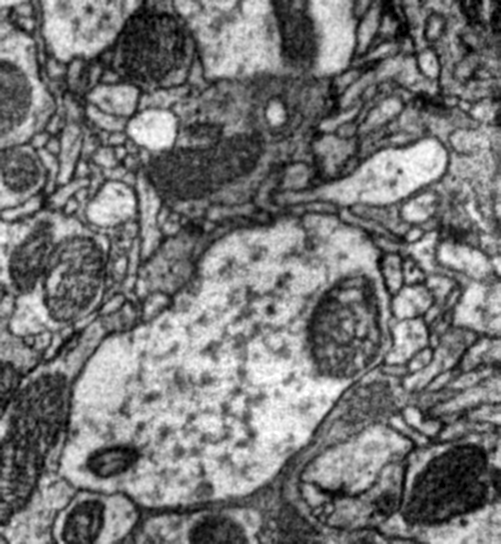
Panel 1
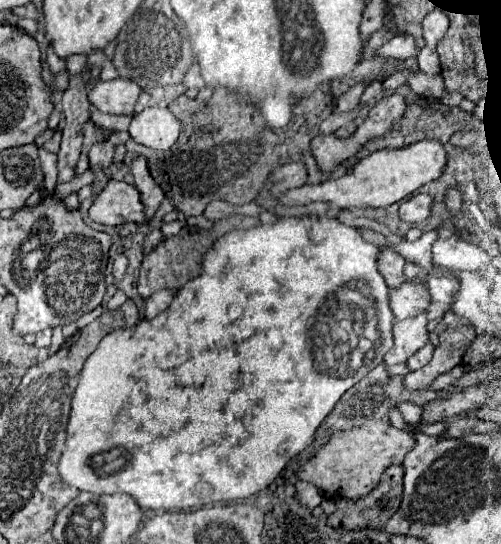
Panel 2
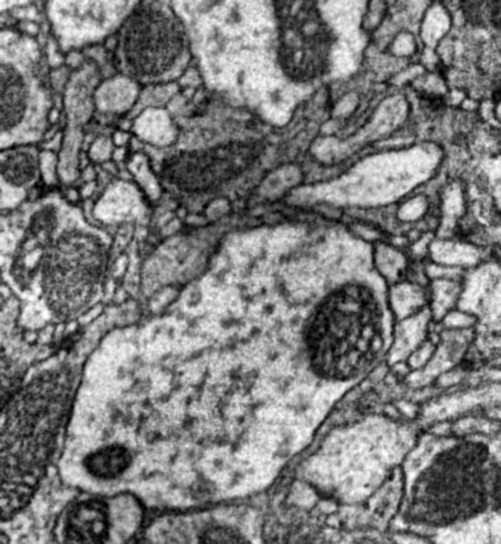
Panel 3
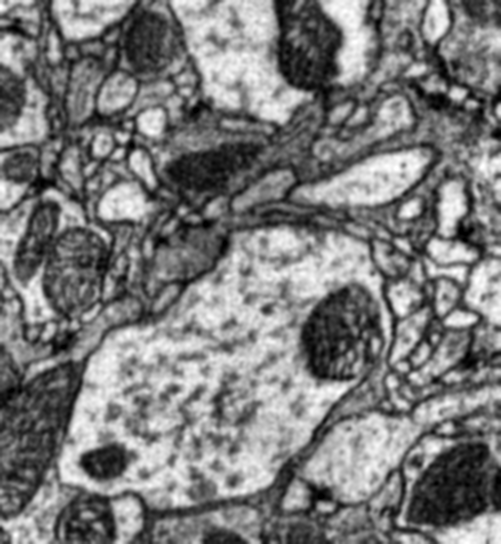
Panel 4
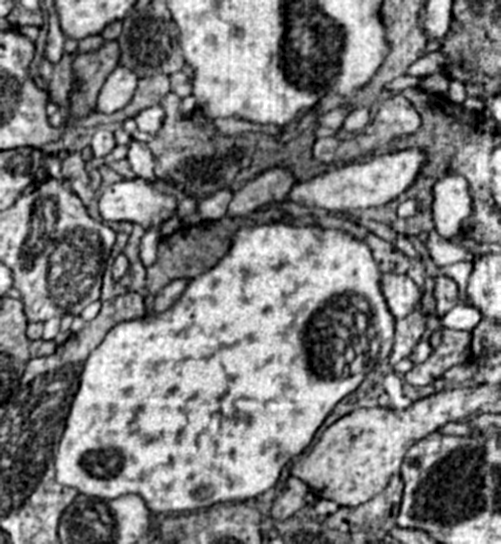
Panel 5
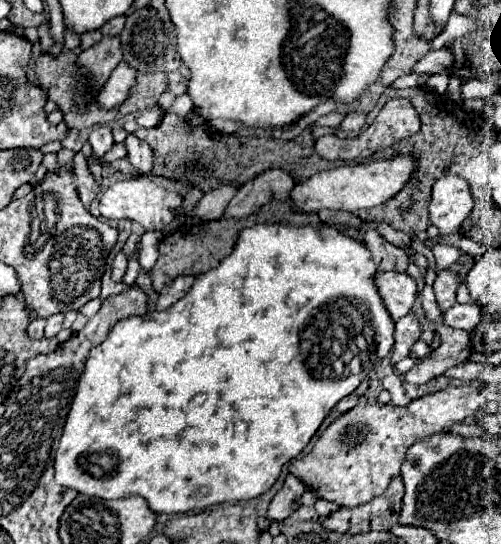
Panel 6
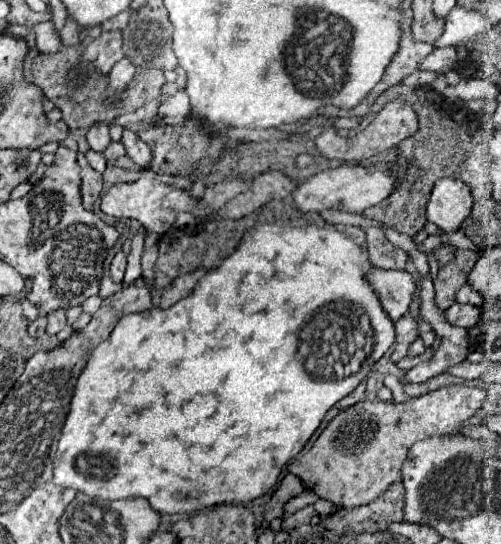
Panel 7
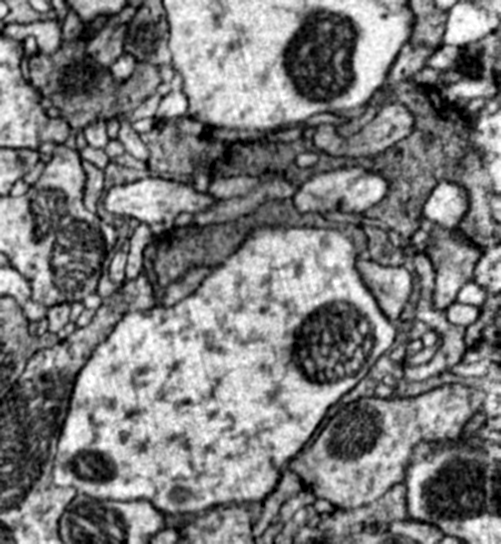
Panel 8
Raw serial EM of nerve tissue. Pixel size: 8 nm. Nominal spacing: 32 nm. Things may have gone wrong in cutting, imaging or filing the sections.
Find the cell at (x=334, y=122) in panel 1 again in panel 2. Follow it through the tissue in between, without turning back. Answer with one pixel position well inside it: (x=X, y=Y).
(x=336, y=121)

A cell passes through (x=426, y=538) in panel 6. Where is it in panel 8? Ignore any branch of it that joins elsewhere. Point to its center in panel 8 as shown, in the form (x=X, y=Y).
(x=427, y=536)

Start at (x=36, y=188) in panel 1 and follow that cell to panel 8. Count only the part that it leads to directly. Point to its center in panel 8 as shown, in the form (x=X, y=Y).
(x=4, y=167)

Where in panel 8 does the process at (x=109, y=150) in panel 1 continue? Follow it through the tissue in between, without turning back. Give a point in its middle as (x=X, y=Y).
(x=97, y=136)

